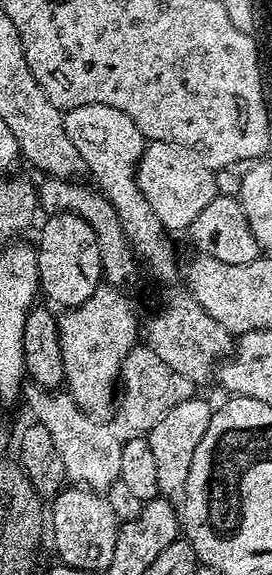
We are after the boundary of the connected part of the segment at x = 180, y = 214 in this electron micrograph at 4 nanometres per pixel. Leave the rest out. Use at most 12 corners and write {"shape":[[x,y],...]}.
{"shape":[[146,142],[137,184],[171,233],[218,194],[184,147]]}

